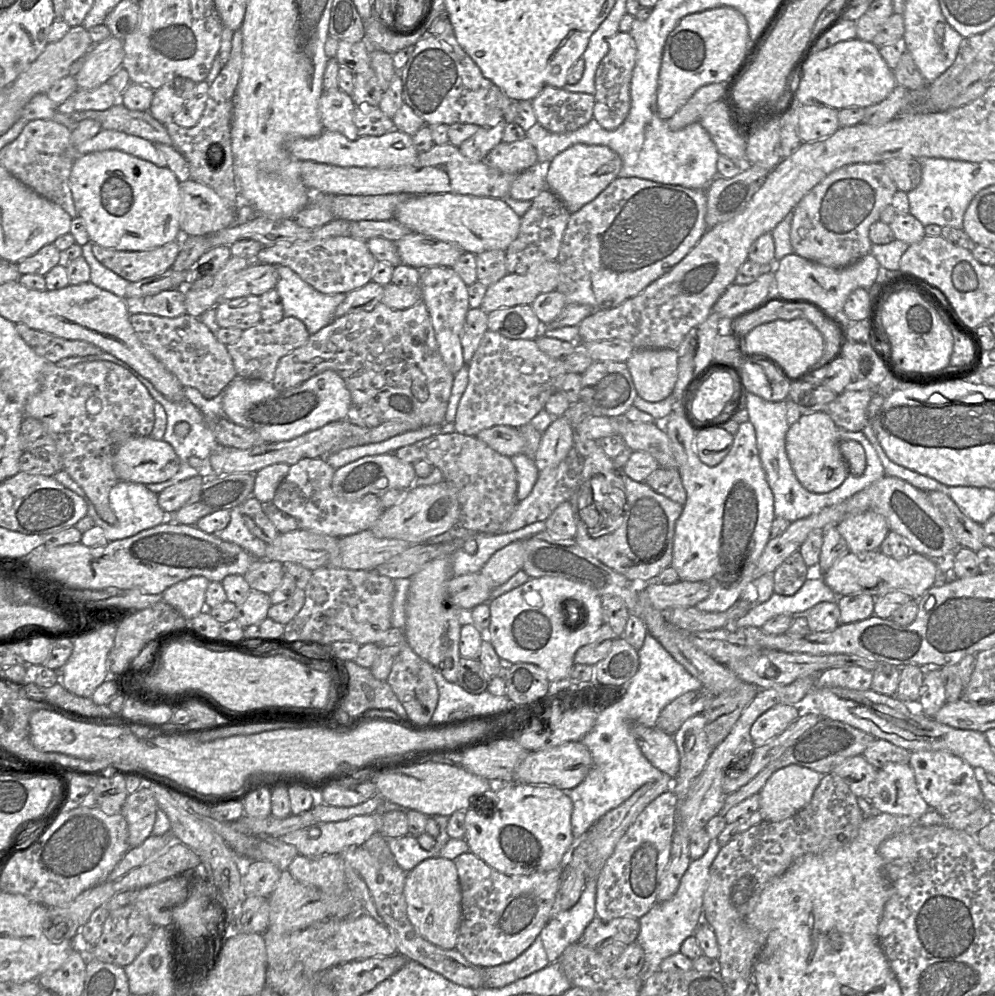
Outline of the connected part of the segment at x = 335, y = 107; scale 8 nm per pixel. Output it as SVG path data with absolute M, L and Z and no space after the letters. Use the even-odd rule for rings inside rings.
M339 88L323 90L318 101L318 113L324 130L341 133L349 140L358 138L353 123L355 108L352 96Z

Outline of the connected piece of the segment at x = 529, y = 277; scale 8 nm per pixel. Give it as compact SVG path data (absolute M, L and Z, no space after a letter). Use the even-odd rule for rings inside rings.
M547 261L530 267L523 274L508 273L496 283L487 286L480 308L489 313L518 304L531 305L538 295L556 290L558 281L557 261Z

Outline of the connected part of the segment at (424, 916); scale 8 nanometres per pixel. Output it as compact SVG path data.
M431 857L407 873L404 896L408 917L416 931L429 942L444 949L456 949L462 917L462 892L453 860Z

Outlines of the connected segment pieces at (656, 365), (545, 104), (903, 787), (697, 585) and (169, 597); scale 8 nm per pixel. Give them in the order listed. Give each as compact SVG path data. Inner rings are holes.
M636 349L626 361L637 394L648 402L670 396L678 377L675 349Z
M547 86L532 101L537 123L552 133L569 133L593 119L595 97Z
M887 763L878 769L870 786L868 800L877 812L898 816L919 818L930 809L919 793L915 775L908 764Z
M678 581L674 584L648 582L644 584L648 601L658 610L676 607L695 607L708 597L710 587L705 582Z
M202 576L190 577L167 588L161 594L162 601L190 621L204 610L209 583L210 581Z

